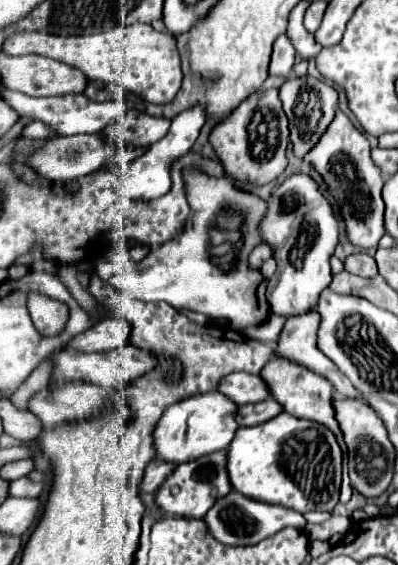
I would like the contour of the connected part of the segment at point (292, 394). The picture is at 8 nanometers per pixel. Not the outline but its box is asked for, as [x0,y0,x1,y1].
[260,355,353,503]

